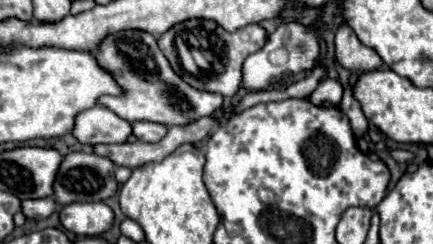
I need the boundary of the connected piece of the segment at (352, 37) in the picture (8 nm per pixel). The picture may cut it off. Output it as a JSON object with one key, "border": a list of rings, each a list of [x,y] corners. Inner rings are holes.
{"border":[[[344,23],[336,31],[334,55],[336,55],[336,61],[344,69],[350,69],[350,71],[362,73],[362,71],[374,71],[374,69],[382,67],[380,55],[374,49],[362,45],[358,41],[356,33],[348,25],[344,25]]]}

